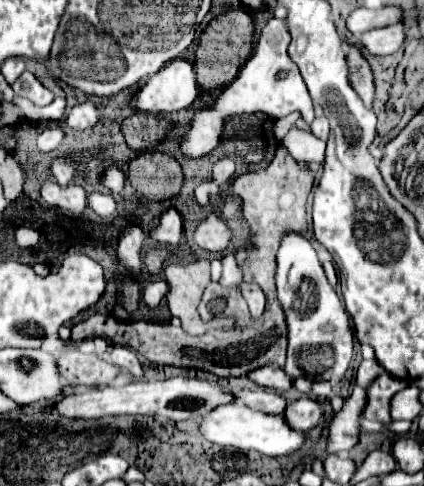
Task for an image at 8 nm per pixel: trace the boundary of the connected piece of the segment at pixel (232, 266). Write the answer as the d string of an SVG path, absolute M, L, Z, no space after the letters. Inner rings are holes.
M226 254L220 260L222 260L222 278L220 278L220 284L226 286L226 288L238 286L242 282L242 270L240 270L240 264L236 262L234 254Z

